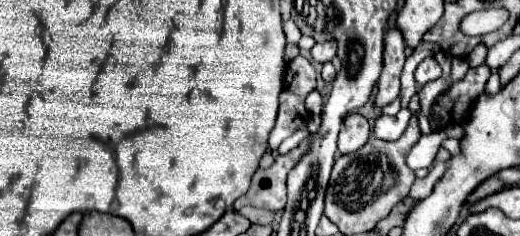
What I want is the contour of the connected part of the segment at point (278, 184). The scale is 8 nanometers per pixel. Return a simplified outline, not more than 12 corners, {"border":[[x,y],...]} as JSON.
{"border":[[309,139],[257,169],[249,191],[233,203],[281,211],[287,173],[307,153]]}

